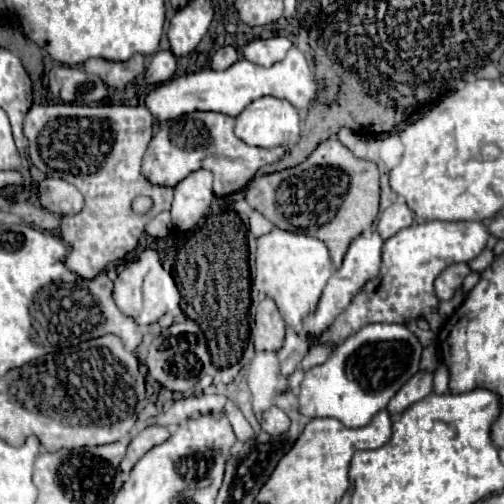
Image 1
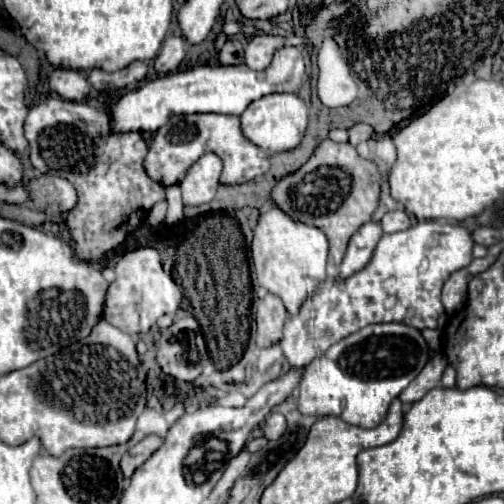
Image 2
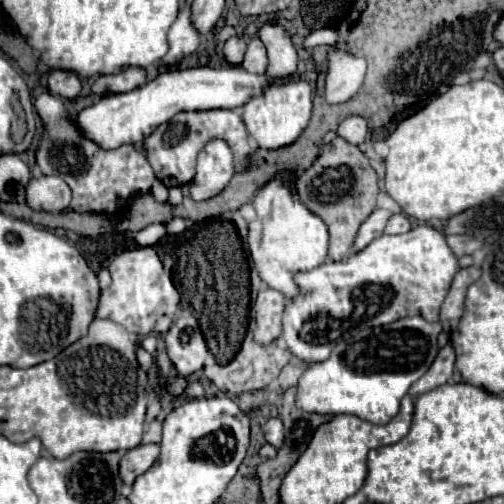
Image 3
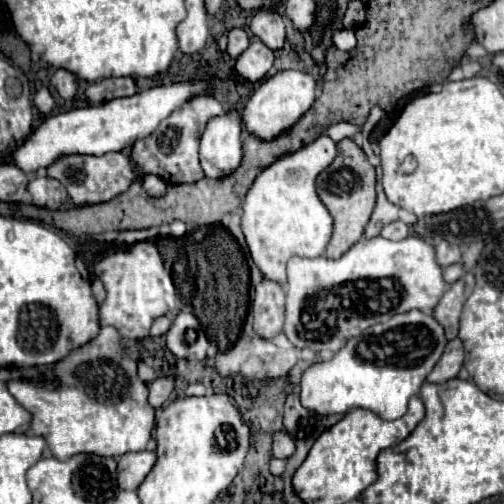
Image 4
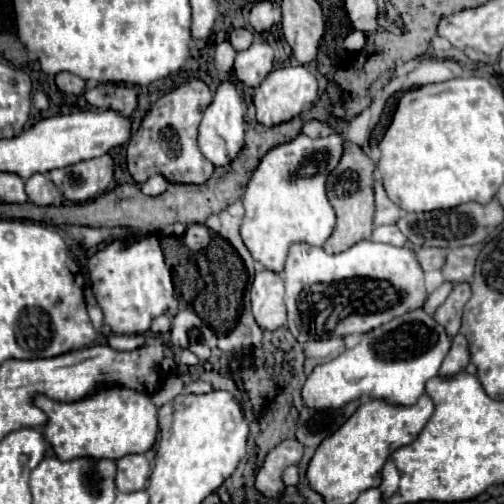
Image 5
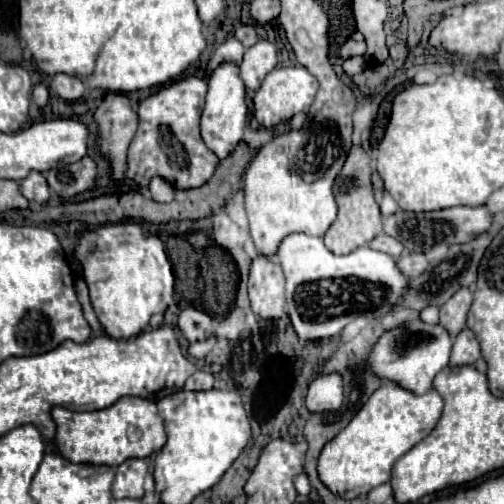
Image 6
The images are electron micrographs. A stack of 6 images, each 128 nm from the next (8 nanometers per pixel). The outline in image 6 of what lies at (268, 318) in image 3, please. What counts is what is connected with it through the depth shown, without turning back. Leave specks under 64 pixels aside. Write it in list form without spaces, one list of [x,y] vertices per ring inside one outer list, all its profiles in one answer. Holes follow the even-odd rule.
[[[258,254],[250,262],[248,294],[252,310],[262,318],[280,318],[284,314],[284,274],[280,262]]]

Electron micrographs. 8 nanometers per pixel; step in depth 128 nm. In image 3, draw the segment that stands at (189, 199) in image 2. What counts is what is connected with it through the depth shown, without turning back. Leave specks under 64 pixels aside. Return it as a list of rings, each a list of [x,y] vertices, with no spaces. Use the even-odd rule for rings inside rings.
[[[212,138],[198,152],[196,176],[190,194],[194,200],[206,200],[222,192],[234,176],[234,154],[226,140]]]

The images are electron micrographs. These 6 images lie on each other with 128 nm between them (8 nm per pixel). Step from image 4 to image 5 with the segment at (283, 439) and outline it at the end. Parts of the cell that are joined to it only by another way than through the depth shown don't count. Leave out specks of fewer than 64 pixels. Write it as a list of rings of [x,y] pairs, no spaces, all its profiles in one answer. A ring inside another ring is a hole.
[[[282,440],[274,450],[264,458],[256,474],[256,490],[266,498],[280,498],[286,490],[282,474],[288,466],[296,466],[302,458],[304,446],[298,440]]]

